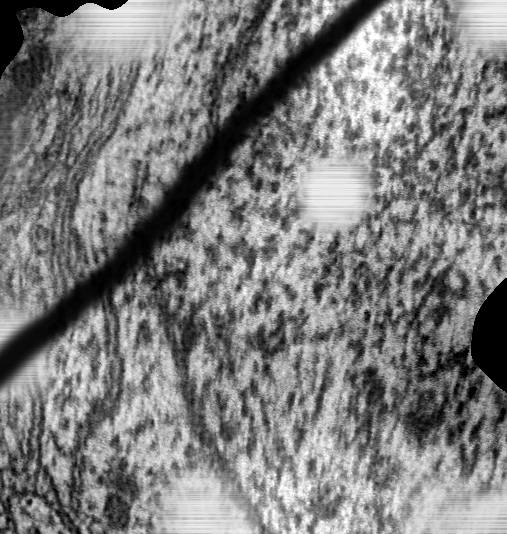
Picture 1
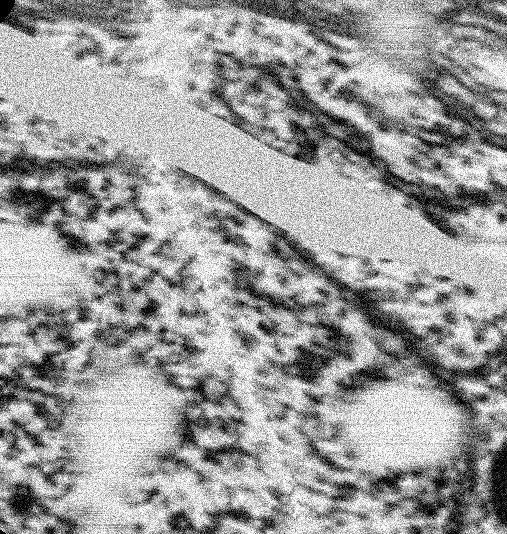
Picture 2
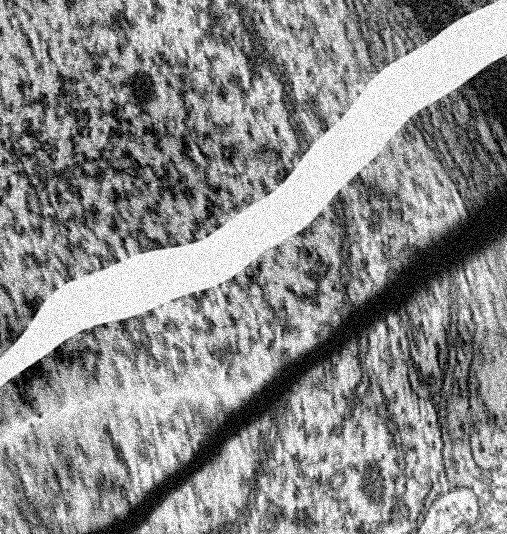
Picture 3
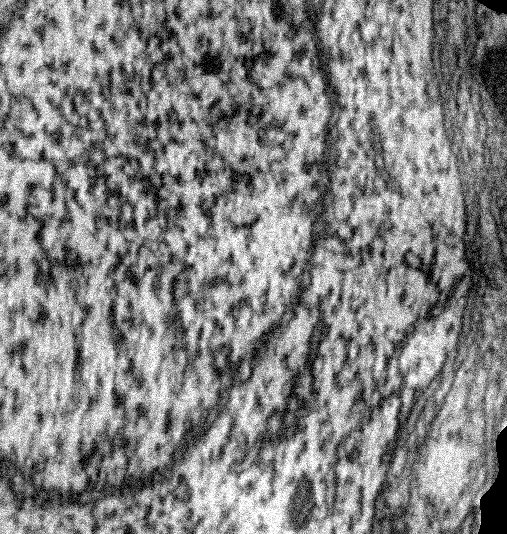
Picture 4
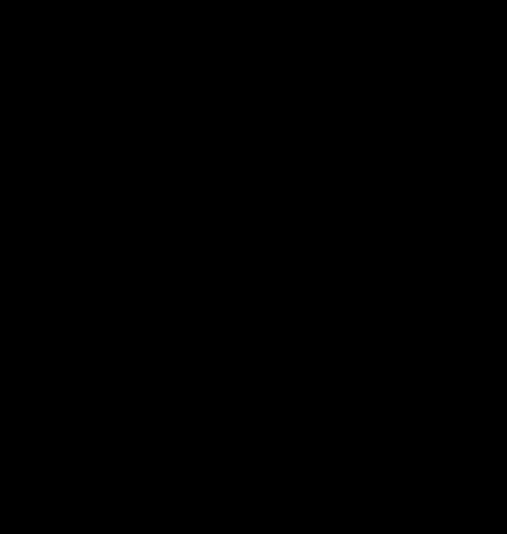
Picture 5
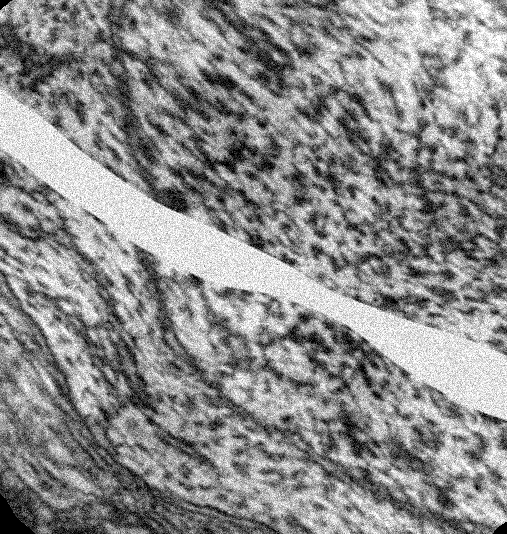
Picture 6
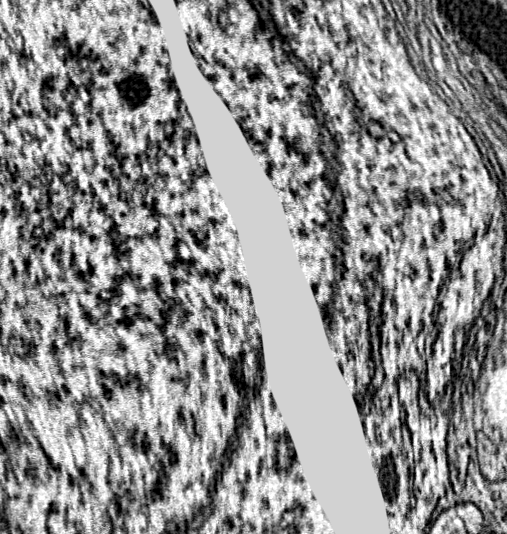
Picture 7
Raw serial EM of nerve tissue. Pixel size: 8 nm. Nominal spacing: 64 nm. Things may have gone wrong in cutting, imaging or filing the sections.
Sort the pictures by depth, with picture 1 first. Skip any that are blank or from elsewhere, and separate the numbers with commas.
1, 6, 2, 3, 7, 4

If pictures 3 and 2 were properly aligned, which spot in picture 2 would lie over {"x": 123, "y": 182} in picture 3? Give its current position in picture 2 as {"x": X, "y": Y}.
{"x": 124, "y": 355}

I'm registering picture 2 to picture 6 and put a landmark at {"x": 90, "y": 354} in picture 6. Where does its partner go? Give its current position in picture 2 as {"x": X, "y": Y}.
{"x": 373, "y": 102}

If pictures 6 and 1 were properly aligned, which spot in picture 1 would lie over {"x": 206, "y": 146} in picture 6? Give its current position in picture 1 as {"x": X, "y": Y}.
{"x": 259, "y": 368}

